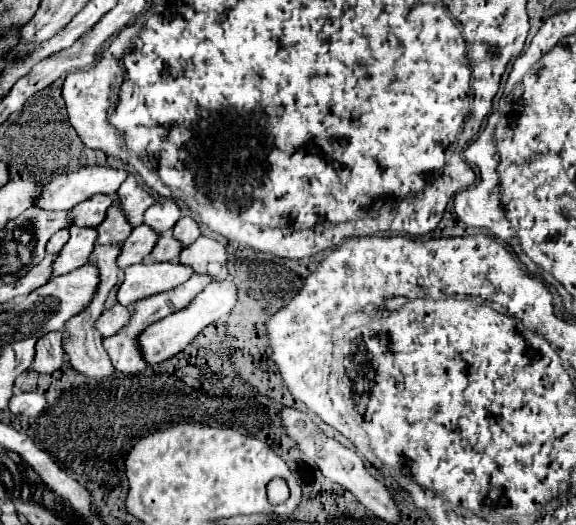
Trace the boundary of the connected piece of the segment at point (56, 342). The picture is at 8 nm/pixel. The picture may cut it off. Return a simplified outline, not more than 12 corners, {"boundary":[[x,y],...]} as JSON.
{"boundary":[[48,332],[36,344],[32,368],[52,374],[64,364],[62,334]]}

